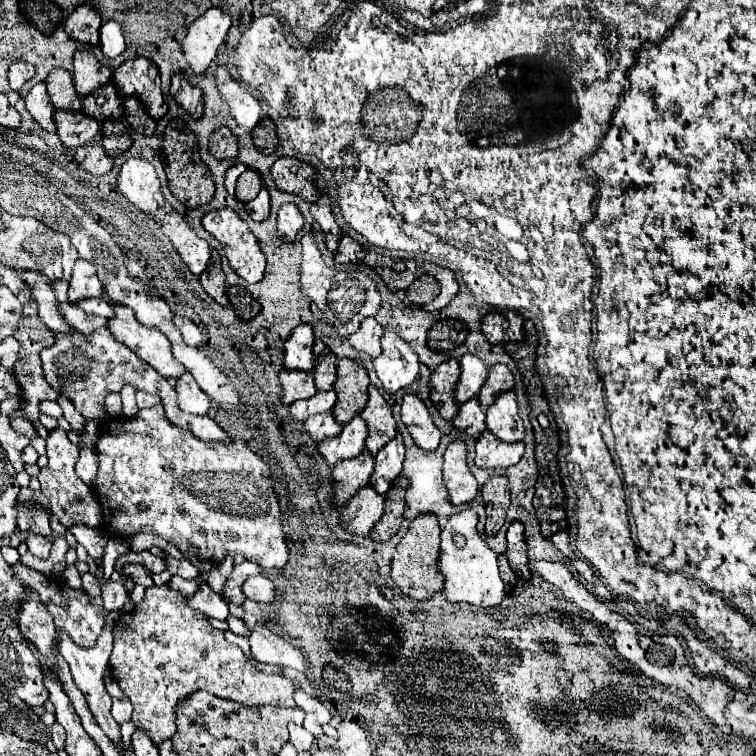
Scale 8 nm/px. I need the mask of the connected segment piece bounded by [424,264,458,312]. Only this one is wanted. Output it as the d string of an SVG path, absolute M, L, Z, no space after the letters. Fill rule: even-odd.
M428 264L428 272L426 272L426 274L432 274L432 276L438 280L438 284L440 284L440 294L438 294L430 304L426 304L424 308L430 310L430 312L442 310L444 306L448 306L448 302L450 302L450 300L456 296L456 292L458 292L456 276L454 276L454 272L450 272L450 270L446 270L446 268L440 268L440 266L436 266L436 264Z

